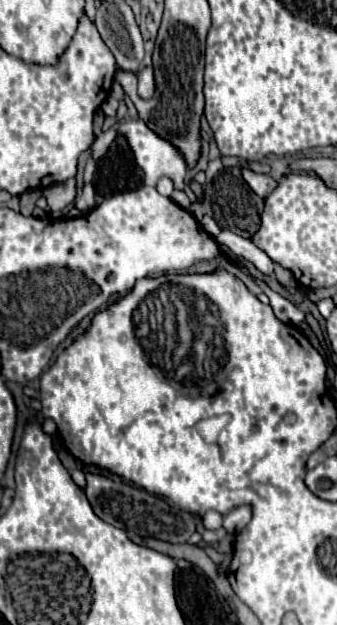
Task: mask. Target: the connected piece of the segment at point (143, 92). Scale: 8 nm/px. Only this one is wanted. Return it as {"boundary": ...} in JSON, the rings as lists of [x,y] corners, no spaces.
{"boundary":[[[144,67],[138,75],[138,95],[142,99],[150,99],[154,95],[154,69]]]}

